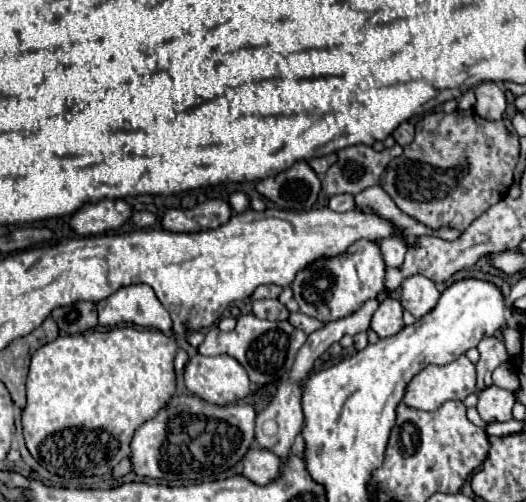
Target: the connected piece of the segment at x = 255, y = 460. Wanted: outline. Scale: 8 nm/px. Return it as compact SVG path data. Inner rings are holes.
M250 448L246 454L244 454L244 470L242 474L256 482L256 484L268 484L270 480L274 480L278 474L280 474L280 458L270 452L270 450L264 450L264 448Z

